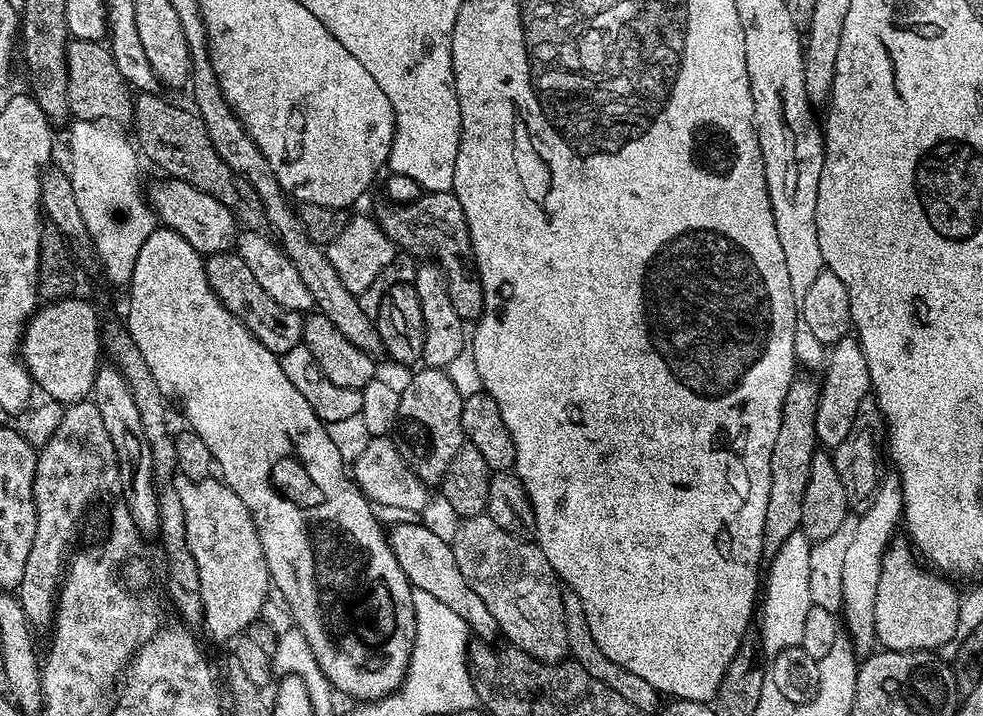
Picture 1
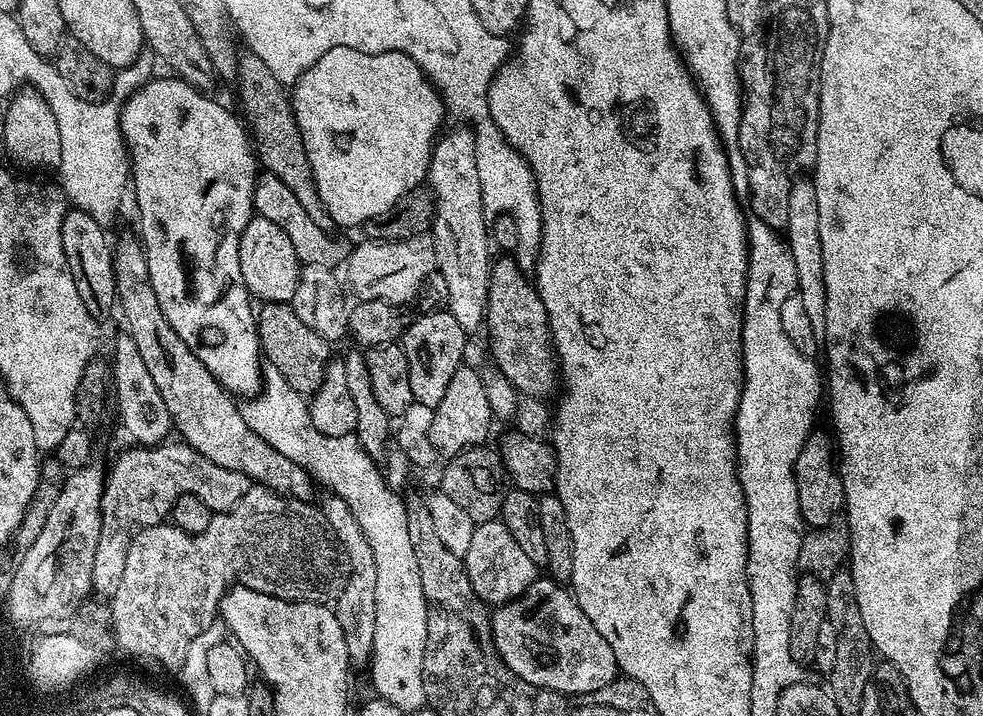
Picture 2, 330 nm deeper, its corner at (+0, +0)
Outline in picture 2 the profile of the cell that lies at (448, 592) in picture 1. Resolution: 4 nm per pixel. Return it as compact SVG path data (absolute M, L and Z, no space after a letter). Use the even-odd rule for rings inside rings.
M135 231L115 237L112 261L116 275L118 312L124 315L123 327L130 338L134 338L146 371L150 373L150 378L154 378L154 386L158 386L158 394L162 394L166 410L170 410L172 427L178 436L180 432L179 439L202 454L202 458L210 458L210 462L226 470L238 470L238 474L246 474L253 485L268 488L280 496L289 496L292 500L311 501L314 481L308 471L298 462L274 450L253 432L251 426L243 421L241 405L224 391L214 374L202 366L190 346L178 338L174 326L166 322L166 314L162 314L162 306L158 306L158 294L154 294L154 286L150 282L144 245Z

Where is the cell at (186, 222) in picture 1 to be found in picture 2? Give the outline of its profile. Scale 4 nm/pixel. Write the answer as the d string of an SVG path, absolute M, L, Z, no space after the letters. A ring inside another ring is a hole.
M257 214L253 215L240 235L238 266L242 270L242 282L248 288L249 297L265 304L288 304L294 298L302 265L295 256L294 246L290 244L289 238L274 222Z

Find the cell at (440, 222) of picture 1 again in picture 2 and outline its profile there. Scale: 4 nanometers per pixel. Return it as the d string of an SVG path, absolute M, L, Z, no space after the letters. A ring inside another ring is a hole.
M511 255L500 257L501 260L491 261L488 270L486 329L492 339L492 360L496 363L493 365L520 396L544 400L558 388L558 357L552 347L548 315L526 272L519 268Z

